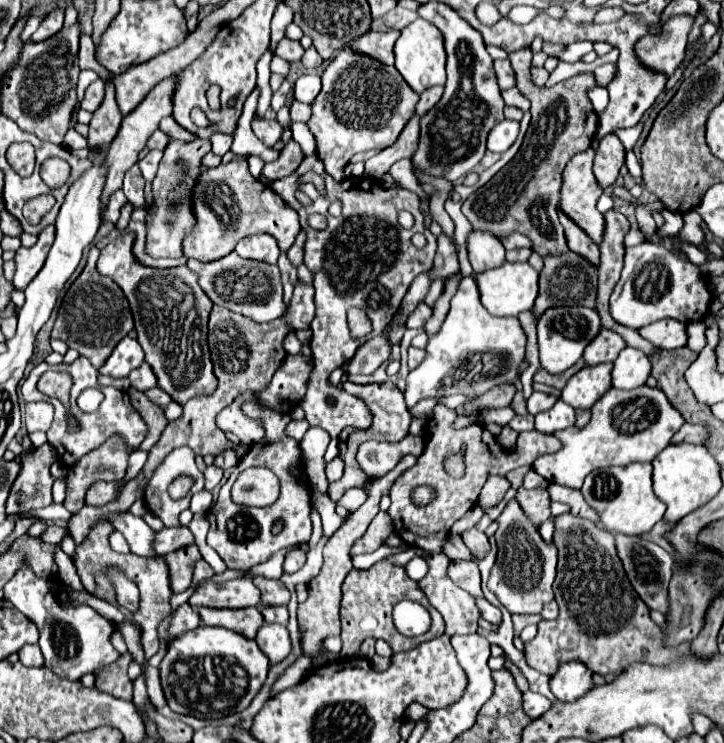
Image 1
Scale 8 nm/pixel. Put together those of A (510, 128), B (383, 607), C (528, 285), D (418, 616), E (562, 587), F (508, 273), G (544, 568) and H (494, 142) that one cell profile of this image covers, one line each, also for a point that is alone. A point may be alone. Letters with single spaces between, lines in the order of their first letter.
A H
B
C F
D
E
G

